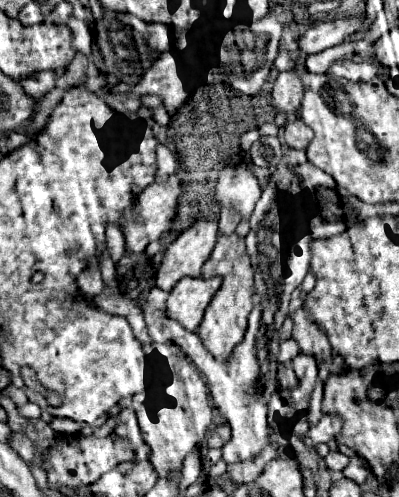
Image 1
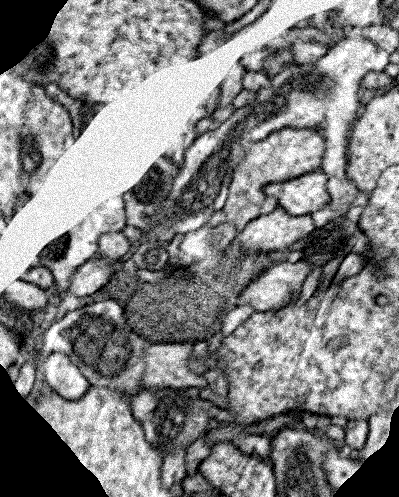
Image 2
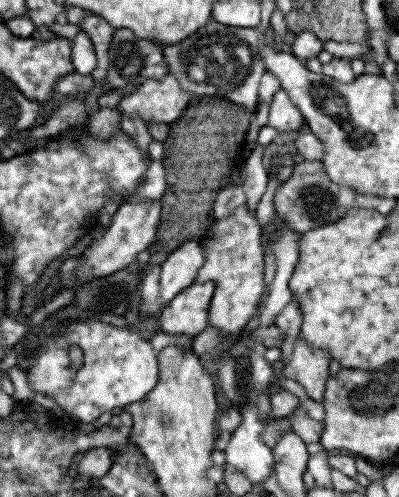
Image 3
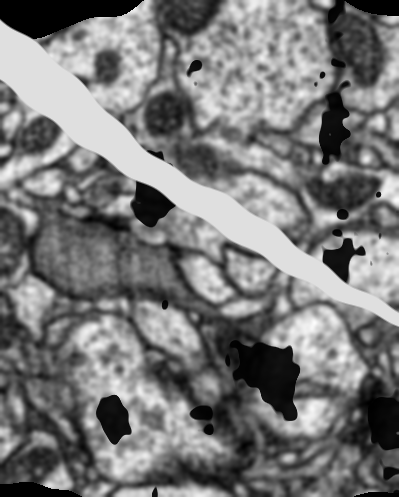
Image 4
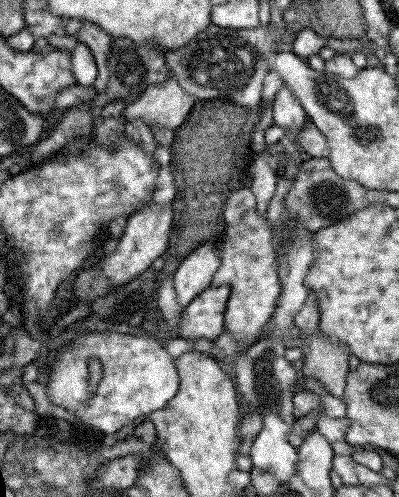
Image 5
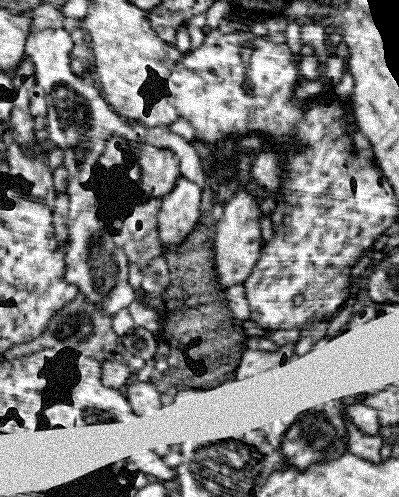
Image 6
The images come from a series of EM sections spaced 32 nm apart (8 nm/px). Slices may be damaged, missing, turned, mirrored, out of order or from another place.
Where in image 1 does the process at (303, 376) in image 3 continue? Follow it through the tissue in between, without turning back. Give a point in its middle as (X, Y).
(312, 339)

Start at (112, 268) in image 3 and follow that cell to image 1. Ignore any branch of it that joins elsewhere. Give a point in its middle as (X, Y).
(154, 213)

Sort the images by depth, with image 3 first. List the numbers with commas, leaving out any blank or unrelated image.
3, 5, 4, 6, 2, 1

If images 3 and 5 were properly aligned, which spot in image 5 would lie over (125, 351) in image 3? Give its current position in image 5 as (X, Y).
(144, 360)

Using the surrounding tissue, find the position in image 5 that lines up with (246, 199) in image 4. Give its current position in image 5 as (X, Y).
(251, 287)

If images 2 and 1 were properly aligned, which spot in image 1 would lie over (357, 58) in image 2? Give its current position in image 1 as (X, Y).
(247, 438)

